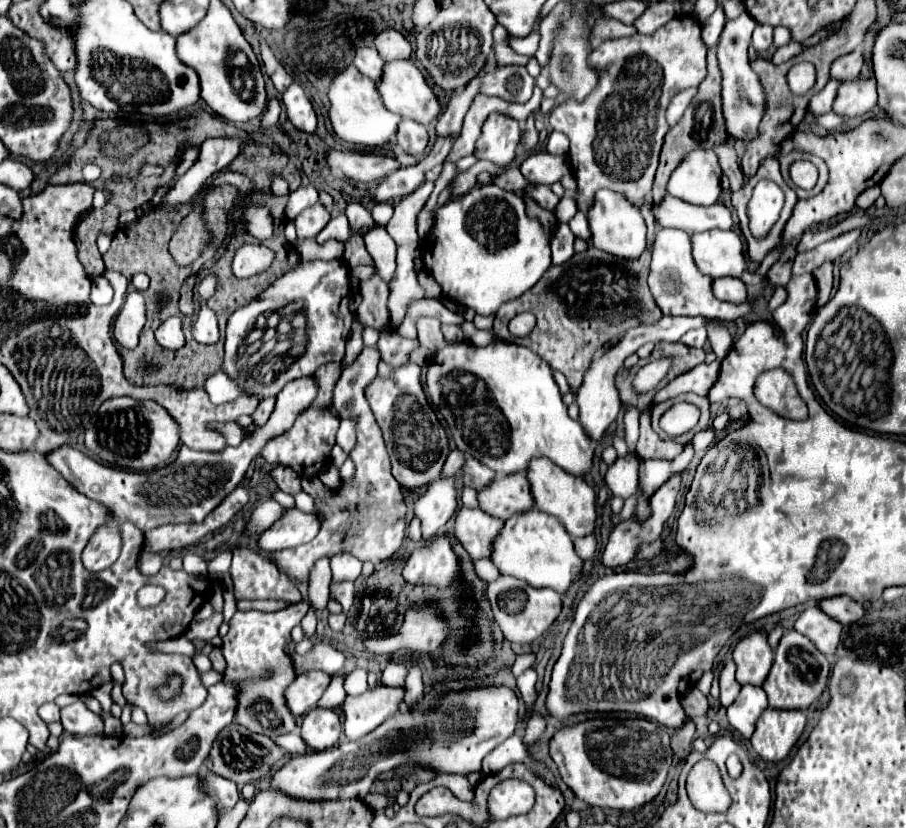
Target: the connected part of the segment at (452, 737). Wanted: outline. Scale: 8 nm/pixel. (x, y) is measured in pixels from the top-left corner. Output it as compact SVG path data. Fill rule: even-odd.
M503 685L453 693L447 695L433 711L411 709L407 713L393 715L361 741L289 759L271 777L271 787L287 797L305 801L363 799L379 771L393 769L403 761L415 761L439 773L469 775L481 769L481 761L487 753L515 733L519 721L517 709L517 695Z

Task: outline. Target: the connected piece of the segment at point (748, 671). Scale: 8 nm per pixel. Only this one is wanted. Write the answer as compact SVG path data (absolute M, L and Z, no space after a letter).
M751 633L741 639L733 651L733 659L737 663L737 681L741 685L763 685L773 665L773 651L767 643L767 635Z

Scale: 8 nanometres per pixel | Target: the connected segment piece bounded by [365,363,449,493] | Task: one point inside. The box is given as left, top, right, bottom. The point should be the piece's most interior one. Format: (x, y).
(416, 441)

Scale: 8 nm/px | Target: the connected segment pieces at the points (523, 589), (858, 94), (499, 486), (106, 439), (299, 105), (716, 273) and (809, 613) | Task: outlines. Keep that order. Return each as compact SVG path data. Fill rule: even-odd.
M501 577L493 583L489 583L487 597L489 597L489 603L493 607L495 619L501 627L503 635L511 643L519 643L519 645L529 645L535 639L539 639L555 623L555 619L563 607L561 595L557 591L535 589L529 583L523 583L521 579L515 579L515 577Z
M857 79L857 81L845 83L837 89L833 113L839 115L841 119L849 121L849 119L869 113L875 105L877 105L875 79L867 79L867 81Z
M515 473L499 477L487 489L483 489L479 493L479 505L485 513L505 521L511 515L531 511L535 501L525 473Z
M131 397L105 401L99 407L97 415L91 419L85 433L87 449L103 463L133 471L151 471L165 467L167 463L171 463L175 451L179 449L179 443L179 423L171 419L167 409L163 409L155 401Z
M291 85L283 93L283 103L285 103L285 109L287 109L287 115L289 115L291 123L297 129L307 131L307 133L313 133L315 131L317 117L315 117L313 105L307 99L307 95L305 95L305 91L303 91L301 85Z
M711 229L691 237L693 259L703 275L717 277L737 277L747 281L747 253L743 249L741 237L727 229Z
M809 607L801 613L801 617L795 623L795 631L809 637L815 647L825 655L835 655L841 639L843 625L823 613L819 607Z

